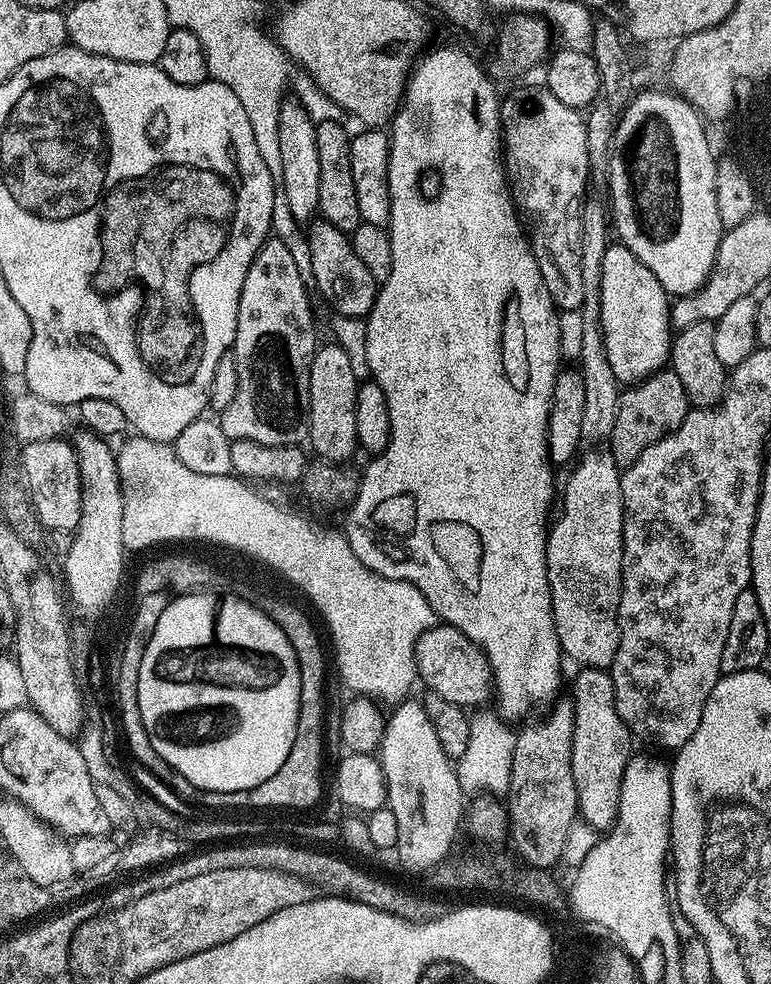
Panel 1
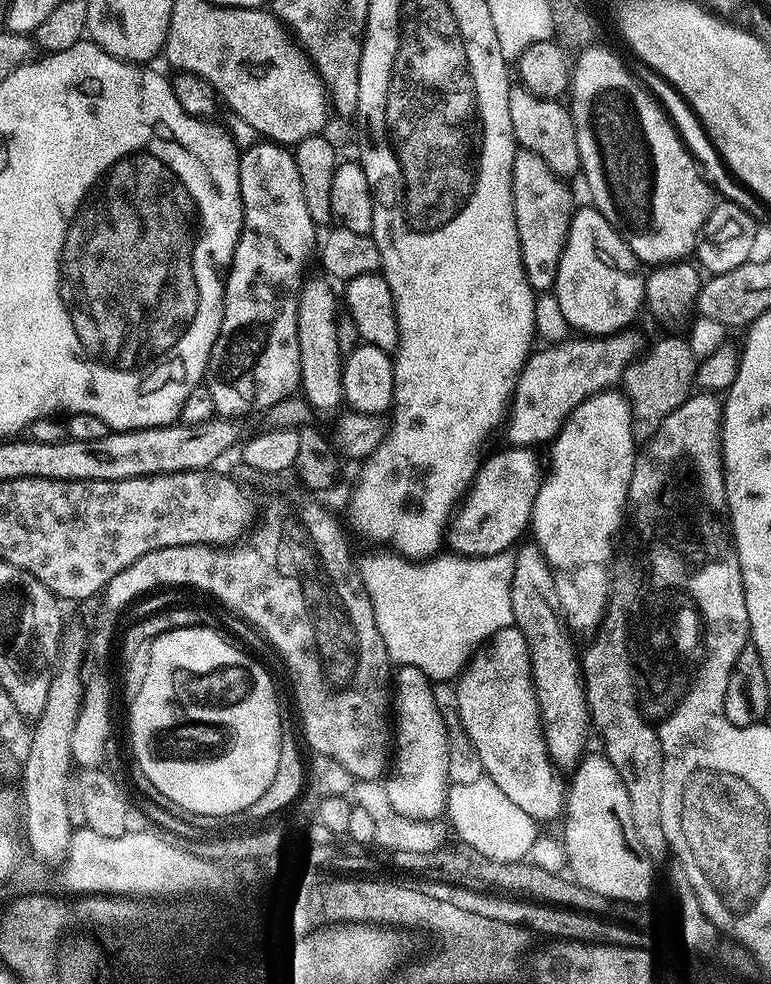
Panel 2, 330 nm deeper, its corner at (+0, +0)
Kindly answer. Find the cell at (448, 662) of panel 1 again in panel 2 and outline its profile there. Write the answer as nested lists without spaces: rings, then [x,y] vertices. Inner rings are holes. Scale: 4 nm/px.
[[[518,627],[503,628],[498,630],[468,661],[463,672],[460,673],[455,681],[456,697],[458,698],[458,710],[462,718],[462,726],[466,730],[466,734],[470,738],[470,742],[474,746],[474,750],[478,750],[478,758],[482,758],[482,766],[484,767],[484,775],[487,779],[494,782],[494,786],[498,786],[498,790],[502,790],[502,794],[506,794],[506,798],[510,798],[510,802],[514,802],[520,809],[526,810],[526,814],[530,814],[530,818],[534,818],[538,822],[544,820],[552,820],[561,815],[566,803],[566,780],[559,776],[557,765],[552,761],[552,755],[548,752],[548,747],[544,741],[544,722],[540,718],[540,703],[536,700],[535,682],[532,680],[531,668],[531,650],[528,641],[523,636],[522,630]]]

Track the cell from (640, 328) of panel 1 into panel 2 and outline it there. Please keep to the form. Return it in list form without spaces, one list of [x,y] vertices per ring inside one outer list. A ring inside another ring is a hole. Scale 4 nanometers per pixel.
[[[594,206],[577,207],[572,213],[568,241],[558,262],[554,295],[569,329],[580,334],[610,336],[623,333],[644,303],[642,265],[616,227]]]

